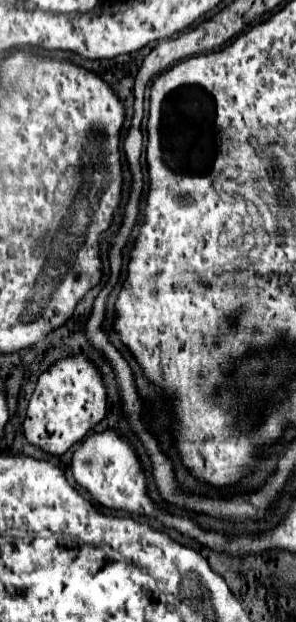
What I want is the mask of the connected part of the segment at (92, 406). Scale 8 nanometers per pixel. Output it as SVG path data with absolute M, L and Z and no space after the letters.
M86 355L64 357L40 375L24 419L24 437L30 445L36 445L46 453L64 455L92 427L96 427L104 415L106 389L98 369L86 359Z

